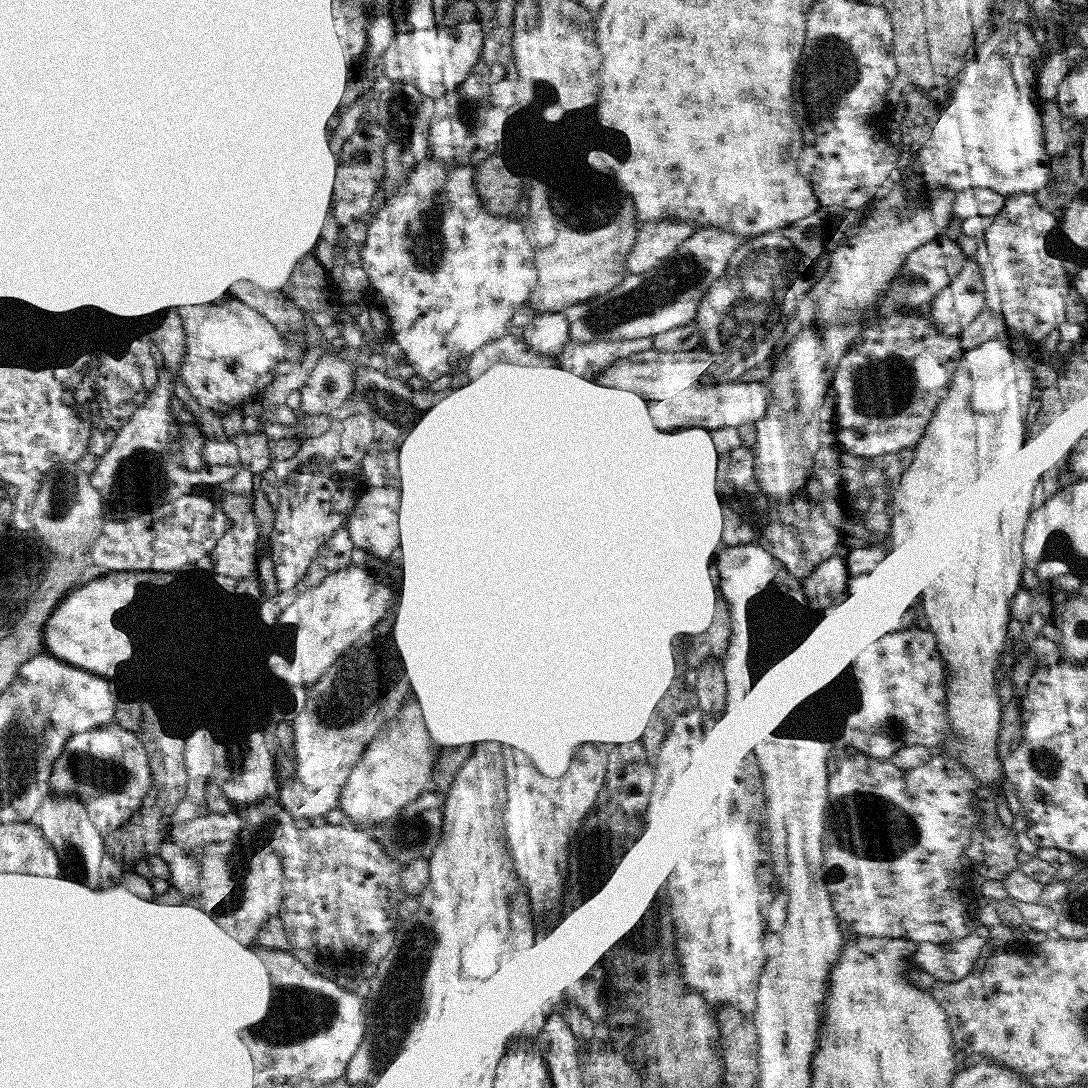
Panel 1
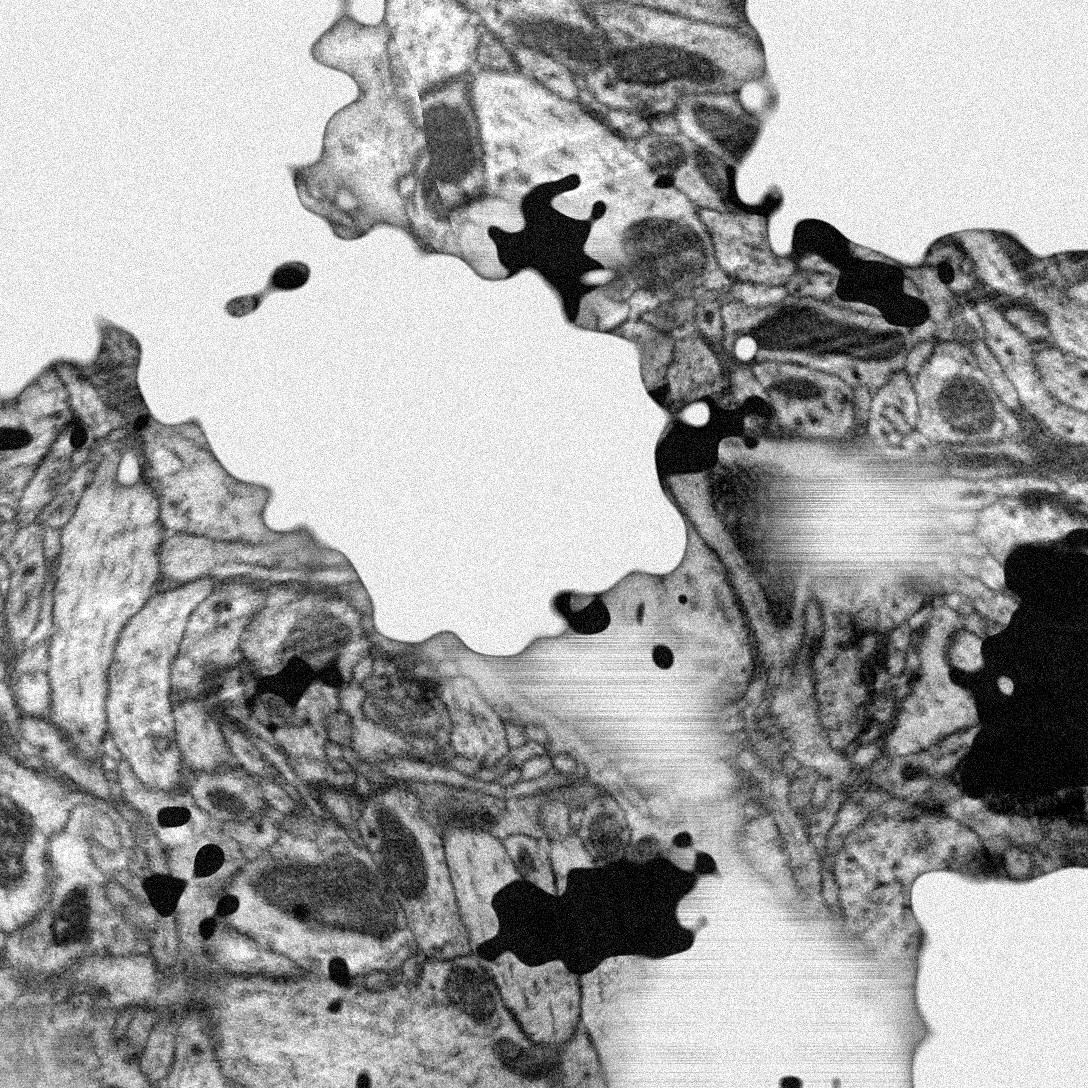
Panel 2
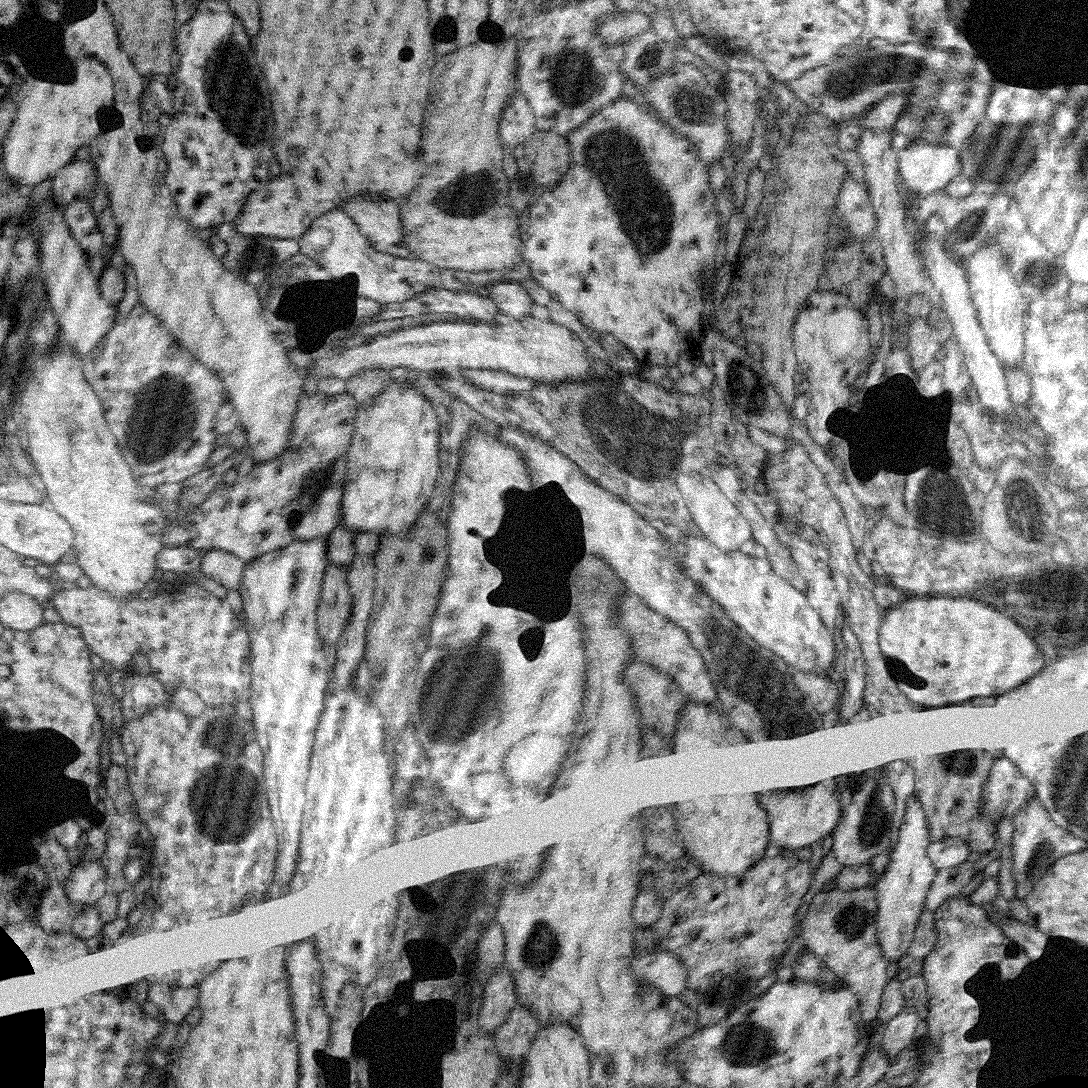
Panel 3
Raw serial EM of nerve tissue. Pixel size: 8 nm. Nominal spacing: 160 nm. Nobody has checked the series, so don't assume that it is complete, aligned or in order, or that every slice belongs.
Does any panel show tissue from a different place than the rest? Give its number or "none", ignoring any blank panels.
2

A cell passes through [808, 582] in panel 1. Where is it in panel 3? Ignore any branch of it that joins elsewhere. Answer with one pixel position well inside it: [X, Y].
[217, 565]

